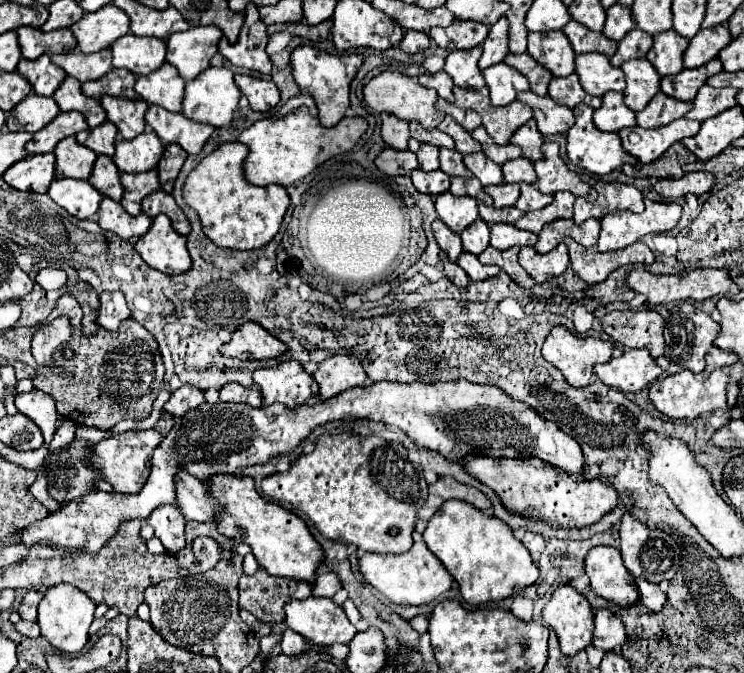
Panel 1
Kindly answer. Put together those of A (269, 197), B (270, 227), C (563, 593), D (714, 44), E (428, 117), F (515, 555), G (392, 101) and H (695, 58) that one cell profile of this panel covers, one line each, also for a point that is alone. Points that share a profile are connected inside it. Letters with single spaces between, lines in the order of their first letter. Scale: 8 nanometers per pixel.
A B
C
D H
E G
F

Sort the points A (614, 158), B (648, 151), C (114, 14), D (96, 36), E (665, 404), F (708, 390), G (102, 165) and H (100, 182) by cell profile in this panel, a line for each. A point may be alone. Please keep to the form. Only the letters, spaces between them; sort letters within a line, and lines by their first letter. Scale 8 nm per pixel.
A
B
C D
E F
G H

